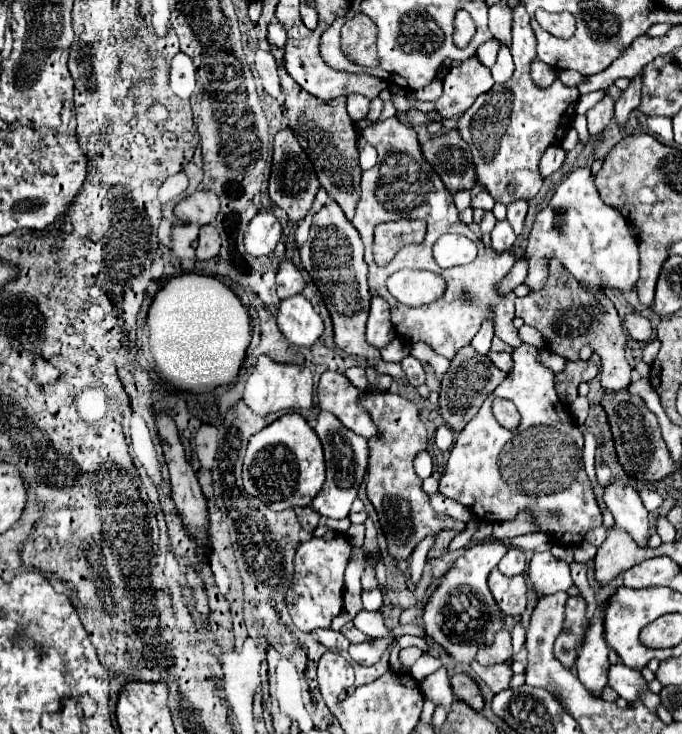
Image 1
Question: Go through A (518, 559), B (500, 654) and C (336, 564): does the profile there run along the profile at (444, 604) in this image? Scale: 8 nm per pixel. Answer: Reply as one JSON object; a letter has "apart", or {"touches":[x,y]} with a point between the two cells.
{"A":{"touches":[502,556]},"B":{"touches":[488,646]},"C":"apart"}

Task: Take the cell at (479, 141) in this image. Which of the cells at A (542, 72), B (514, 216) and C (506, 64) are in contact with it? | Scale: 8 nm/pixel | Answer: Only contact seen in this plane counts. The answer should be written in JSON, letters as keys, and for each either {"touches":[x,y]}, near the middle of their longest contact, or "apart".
{"A":{"touches":[533,81]},"B":{"touches":[517,200]},"C":{"touches":[513,64]}}

